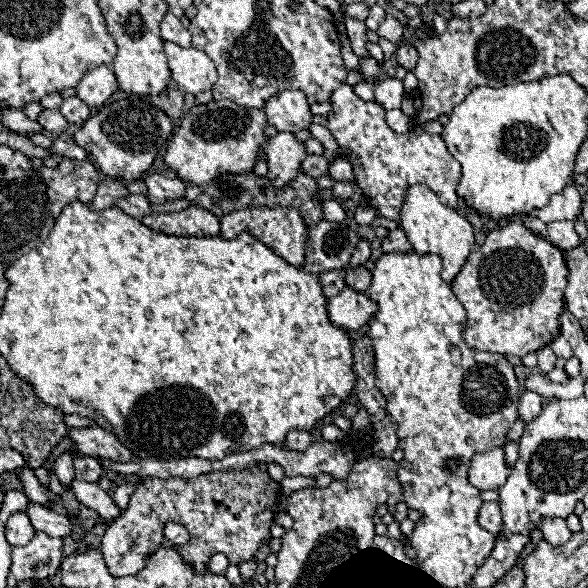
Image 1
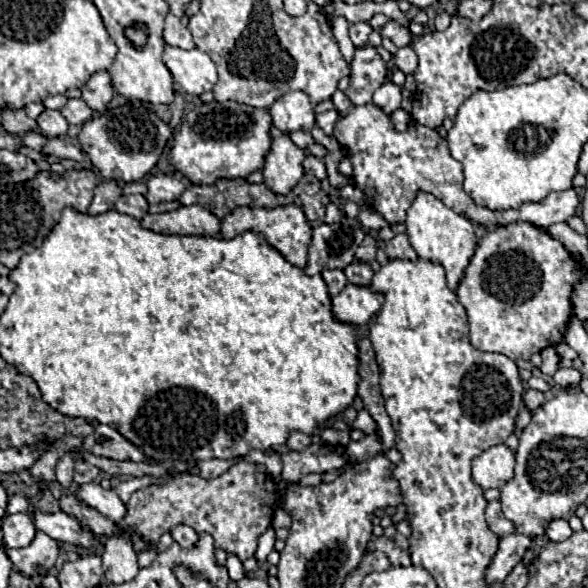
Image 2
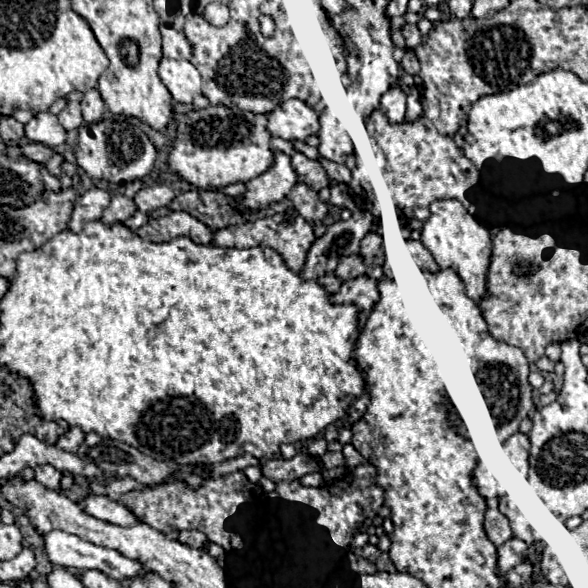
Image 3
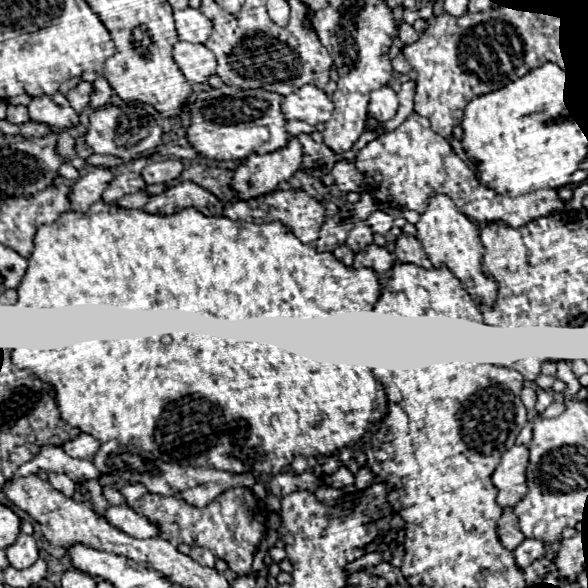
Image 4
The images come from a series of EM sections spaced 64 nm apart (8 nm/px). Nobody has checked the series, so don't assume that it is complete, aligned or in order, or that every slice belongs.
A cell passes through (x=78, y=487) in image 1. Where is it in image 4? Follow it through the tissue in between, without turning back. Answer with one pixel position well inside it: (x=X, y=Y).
(x=134, y=524)

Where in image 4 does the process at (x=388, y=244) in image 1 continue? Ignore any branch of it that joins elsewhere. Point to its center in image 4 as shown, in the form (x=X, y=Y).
(x=409, y=251)

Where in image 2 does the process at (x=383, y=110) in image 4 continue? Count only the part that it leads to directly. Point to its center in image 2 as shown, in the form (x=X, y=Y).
(x=388, y=97)

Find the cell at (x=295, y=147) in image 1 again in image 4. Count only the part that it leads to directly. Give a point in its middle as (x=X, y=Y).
(x=259, y=174)

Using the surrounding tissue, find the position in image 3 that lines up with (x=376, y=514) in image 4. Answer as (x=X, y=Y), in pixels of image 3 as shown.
(x=363, y=498)

